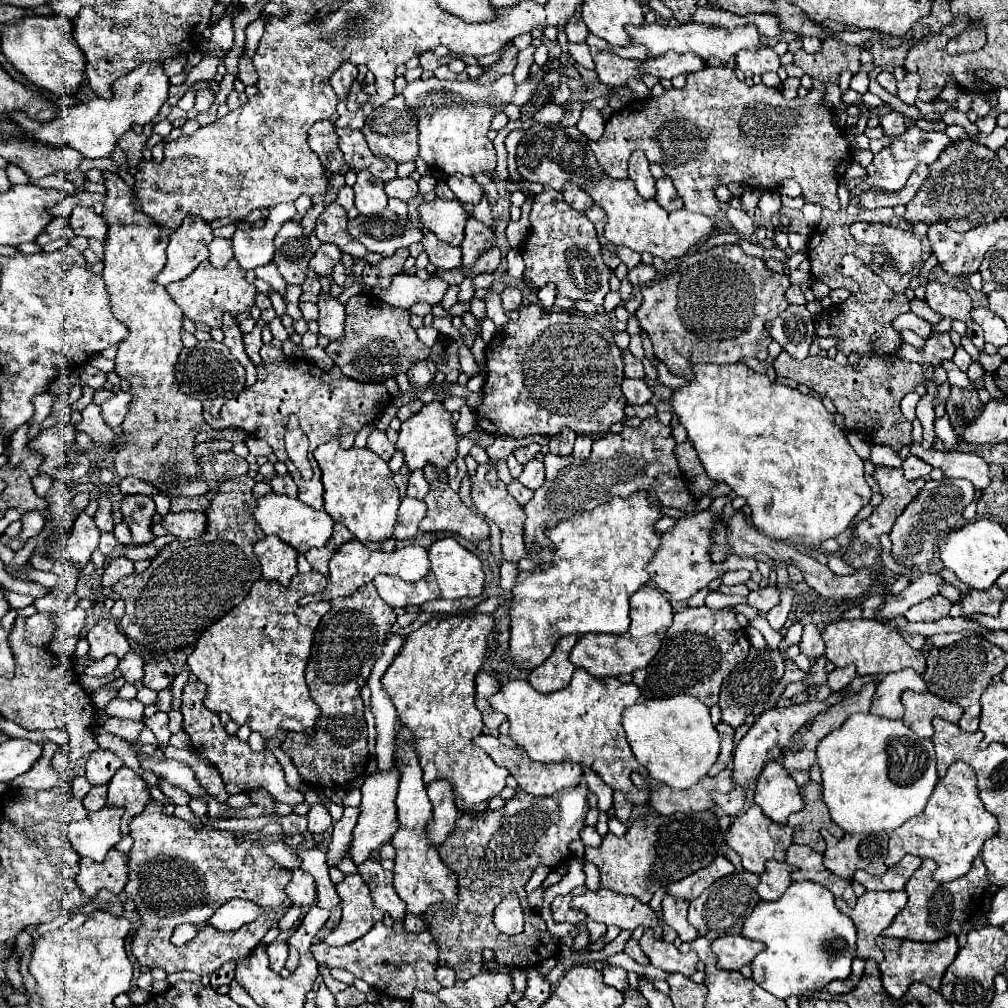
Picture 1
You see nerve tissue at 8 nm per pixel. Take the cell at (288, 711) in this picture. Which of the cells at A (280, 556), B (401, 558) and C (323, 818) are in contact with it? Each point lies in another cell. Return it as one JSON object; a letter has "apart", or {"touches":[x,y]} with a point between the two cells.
{"A":{"touches":[278,581]},"B":{"touches":[314,594]},"C":"apart"}

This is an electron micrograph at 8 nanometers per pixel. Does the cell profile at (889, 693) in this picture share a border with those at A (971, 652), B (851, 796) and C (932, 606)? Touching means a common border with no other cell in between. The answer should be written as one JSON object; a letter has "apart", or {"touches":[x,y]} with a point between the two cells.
{"A":{"touches":[925,682]},"B":{"touches":[884,716]},"C":"apart"}

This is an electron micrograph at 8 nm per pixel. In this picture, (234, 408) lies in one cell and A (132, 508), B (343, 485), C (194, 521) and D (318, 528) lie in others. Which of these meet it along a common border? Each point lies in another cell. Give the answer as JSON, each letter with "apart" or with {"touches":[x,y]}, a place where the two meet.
{"A":"apart","B":{"touches":[334,439]},"C":"apart","D":{"touches":[308,504]}}

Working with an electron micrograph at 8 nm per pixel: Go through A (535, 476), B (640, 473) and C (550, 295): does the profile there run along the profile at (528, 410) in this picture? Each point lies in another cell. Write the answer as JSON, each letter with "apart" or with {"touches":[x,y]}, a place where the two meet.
{"A":"apart","B":{"touches":[602,434]},"C":{"touches":[544,307]}}

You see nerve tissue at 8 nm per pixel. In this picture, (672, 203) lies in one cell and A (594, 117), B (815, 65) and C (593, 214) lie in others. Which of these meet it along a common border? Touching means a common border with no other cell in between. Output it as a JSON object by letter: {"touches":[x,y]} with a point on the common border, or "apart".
{"A":"apart","B":{"touches":[676,189]},"C":"apart"}

